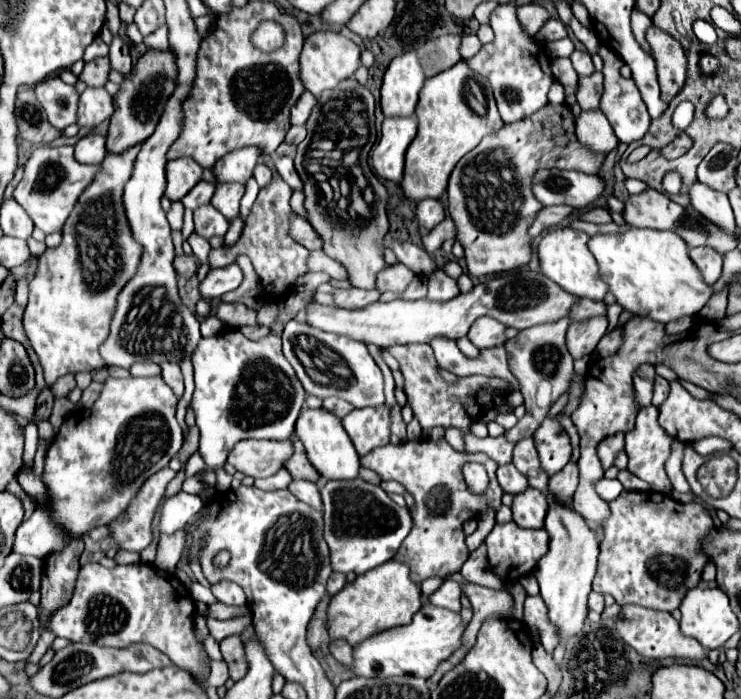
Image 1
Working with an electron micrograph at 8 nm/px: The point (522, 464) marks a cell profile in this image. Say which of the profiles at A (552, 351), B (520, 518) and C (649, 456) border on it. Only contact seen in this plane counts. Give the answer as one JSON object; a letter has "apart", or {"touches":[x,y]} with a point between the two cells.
{"A":{"touches":[523,438]},"B":{"touches":[537,488]},"C":"apart"}

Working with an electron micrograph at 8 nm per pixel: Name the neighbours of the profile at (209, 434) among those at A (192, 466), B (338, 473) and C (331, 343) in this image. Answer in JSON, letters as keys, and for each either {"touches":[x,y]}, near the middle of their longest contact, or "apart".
{"A":{"touches":[203,460]},"B":{"touches":[296,420]},"C":{"touches":[292,367]}}

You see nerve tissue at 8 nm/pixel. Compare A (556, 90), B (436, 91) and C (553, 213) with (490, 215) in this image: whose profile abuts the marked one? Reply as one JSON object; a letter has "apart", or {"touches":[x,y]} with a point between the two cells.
{"A":{"touches":[556,105]},"B":{"touches":[469,151]},"C":{"touches":[531,223]}}

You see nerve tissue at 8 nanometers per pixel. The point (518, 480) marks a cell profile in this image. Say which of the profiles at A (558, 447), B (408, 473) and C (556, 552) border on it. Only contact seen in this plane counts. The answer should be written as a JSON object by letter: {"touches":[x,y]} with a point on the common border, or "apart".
{"A":"apart","B":{"touches":[497,480]},"C":"apart"}

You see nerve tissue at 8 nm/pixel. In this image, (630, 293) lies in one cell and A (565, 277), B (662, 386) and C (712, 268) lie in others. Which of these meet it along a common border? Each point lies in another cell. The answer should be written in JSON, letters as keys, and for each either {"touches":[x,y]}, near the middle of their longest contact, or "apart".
{"A":{"touches":[597,265]},"B":"apart","C":{"touches":[697,268]}}

